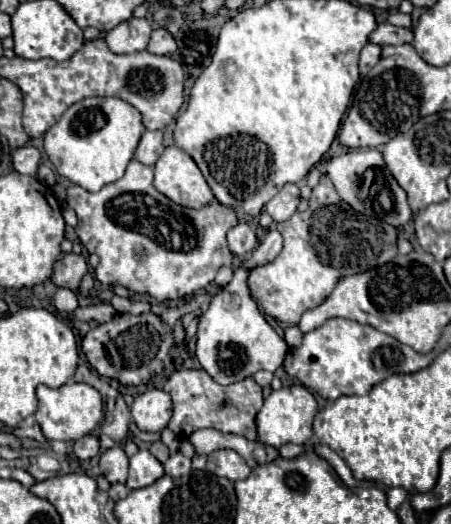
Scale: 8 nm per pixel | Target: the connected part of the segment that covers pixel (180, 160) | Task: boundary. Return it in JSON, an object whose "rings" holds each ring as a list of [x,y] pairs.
{"rings":[[[176,145],[166,147],[156,161],[154,187],[182,207],[200,209],[214,201],[214,195],[194,159]]]}

